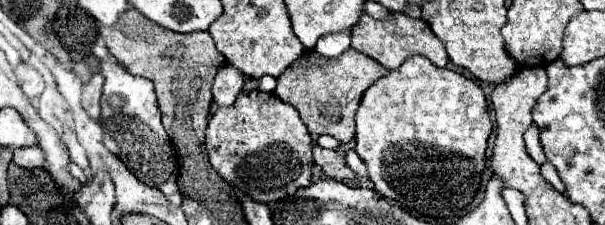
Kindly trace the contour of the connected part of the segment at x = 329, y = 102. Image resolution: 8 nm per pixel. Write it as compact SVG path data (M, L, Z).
M349 48L337 58L323 58L315 50L305 50L299 60L295 60L279 78L275 96L287 104L293 104L303 124L309 128L311 136L321 134L335 136L341 144L349 144L355 138L355 112L363 92L379 78L387 76L389 70L383 68L373 58Z

